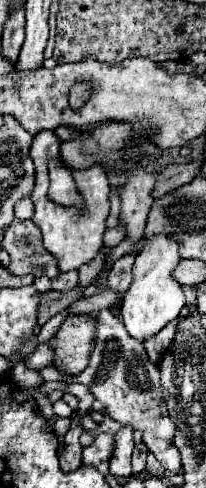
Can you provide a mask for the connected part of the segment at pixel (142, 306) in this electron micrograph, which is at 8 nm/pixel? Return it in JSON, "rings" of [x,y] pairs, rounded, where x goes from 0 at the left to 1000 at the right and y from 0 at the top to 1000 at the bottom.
{"rings":[[[767,480],[767,484],[709,488],[699,508],[680,512],[680,520],[660,520],[660,537],[650,537],[650,553],[641,553],[641,561],[650,561],[641,582],[583,623],[592,660],[602,660],[612,676],[631,680],[631,689],[650,689],[670,697],[709,697],[709,693],[767,684],[816,660],[864,652],[864,643],[893,627],[883,590],[864,582],[864,574],[835,570],[835,557],[864,545],[864,537],[874,537],[864,500],[845,500],[845,492],[825,484]]]}

